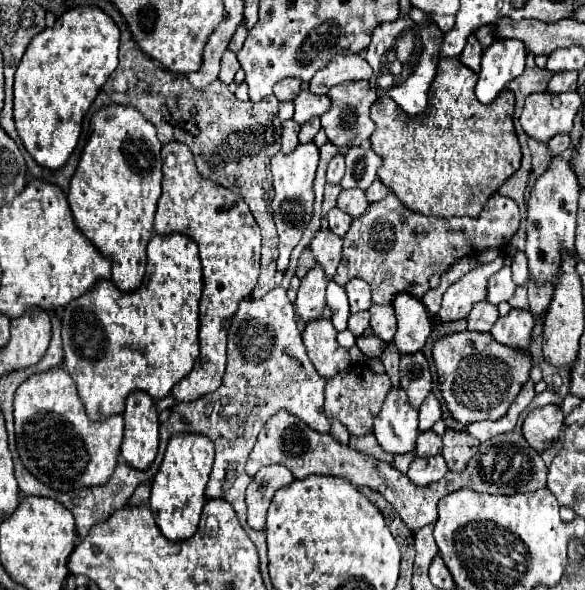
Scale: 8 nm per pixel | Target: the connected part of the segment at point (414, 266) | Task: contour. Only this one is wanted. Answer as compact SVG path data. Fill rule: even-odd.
M388 194L382 202L370 204L366 214L362 214L362 218L352 220L352 226L344 238L342 260L336 270L334 282L338 286L346 286L346 282L350 282L352 278L362 278L364 282L368 282L372 290L372 302L382 304L382 306L392 304L394 296L400 292L412 294L414 298L420 300L430 290L428 278L432 274L444 274L454 262L466 256L474 256L476 252L484 248L500 250L512 240L514 232L518 230L518 224L520 224L520 212L518 212L516 202L498 194L490 196L490 200L486 202L486 206L476 218L432 218L432 216L428 218L428 216L410 212L406 206L402 206L402 202L394 194Z

